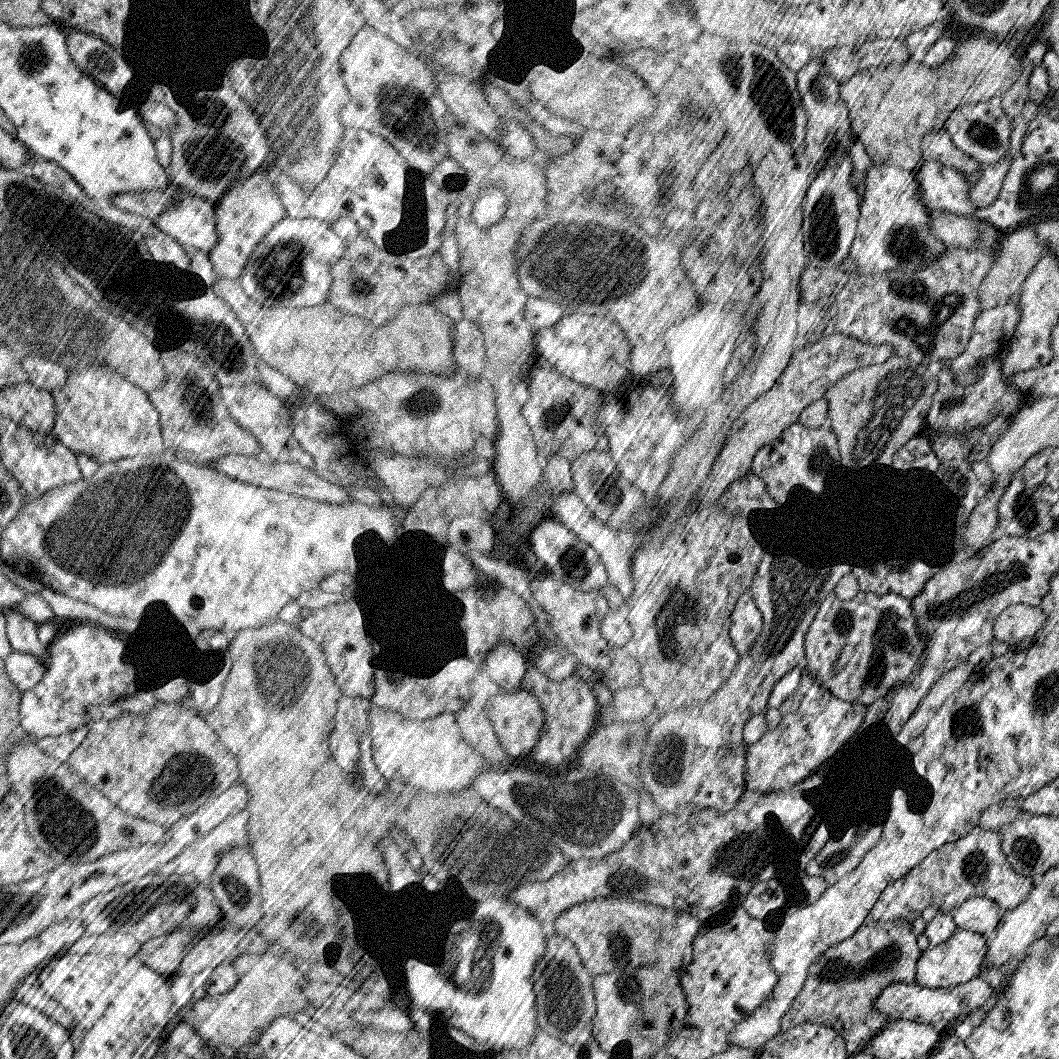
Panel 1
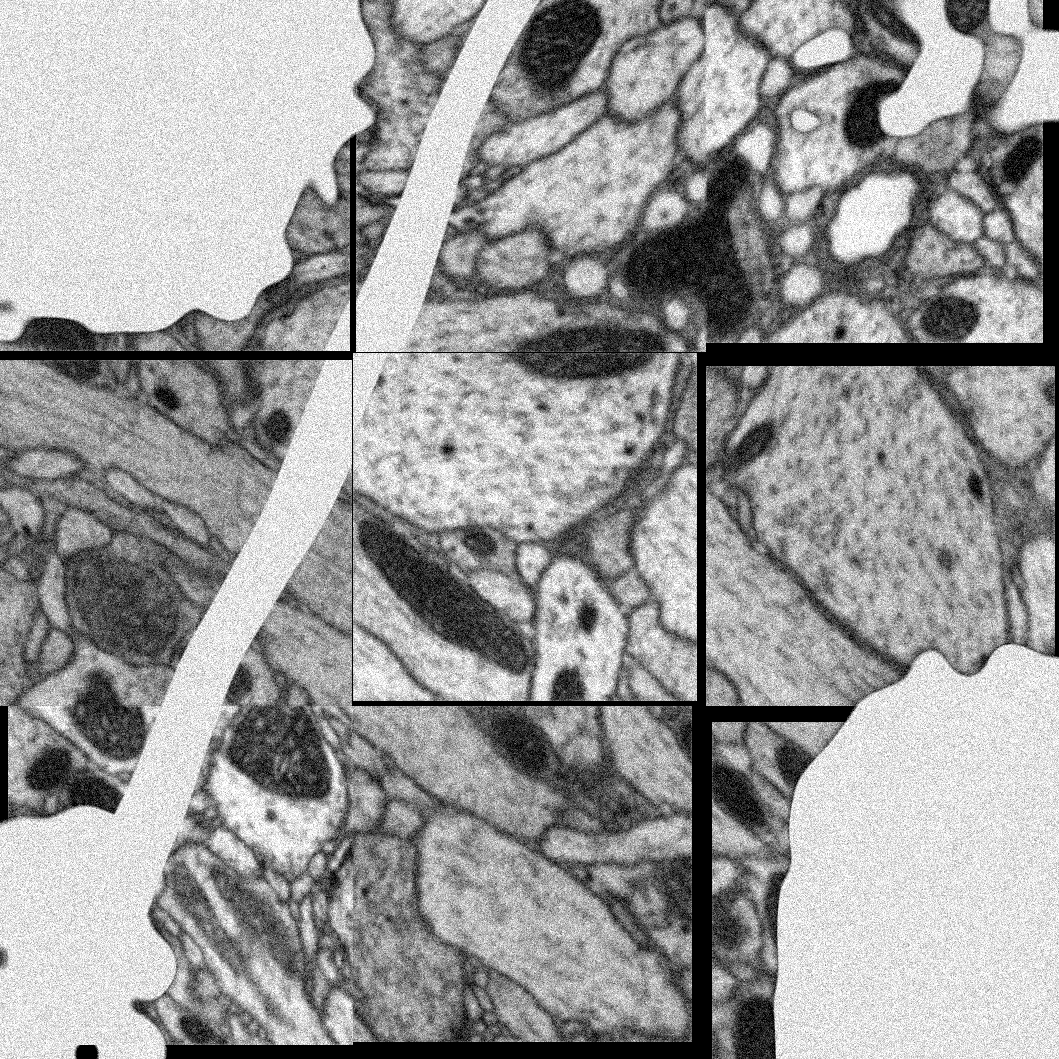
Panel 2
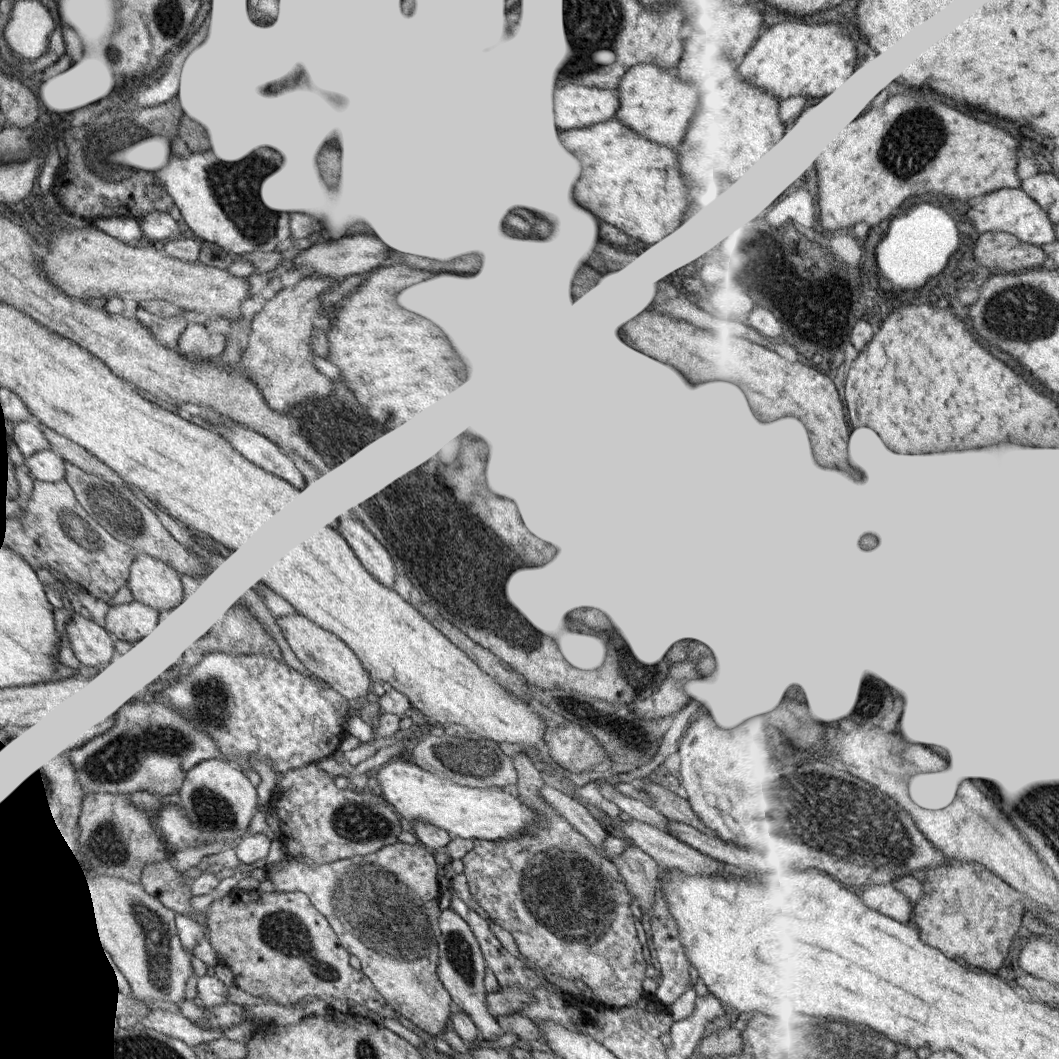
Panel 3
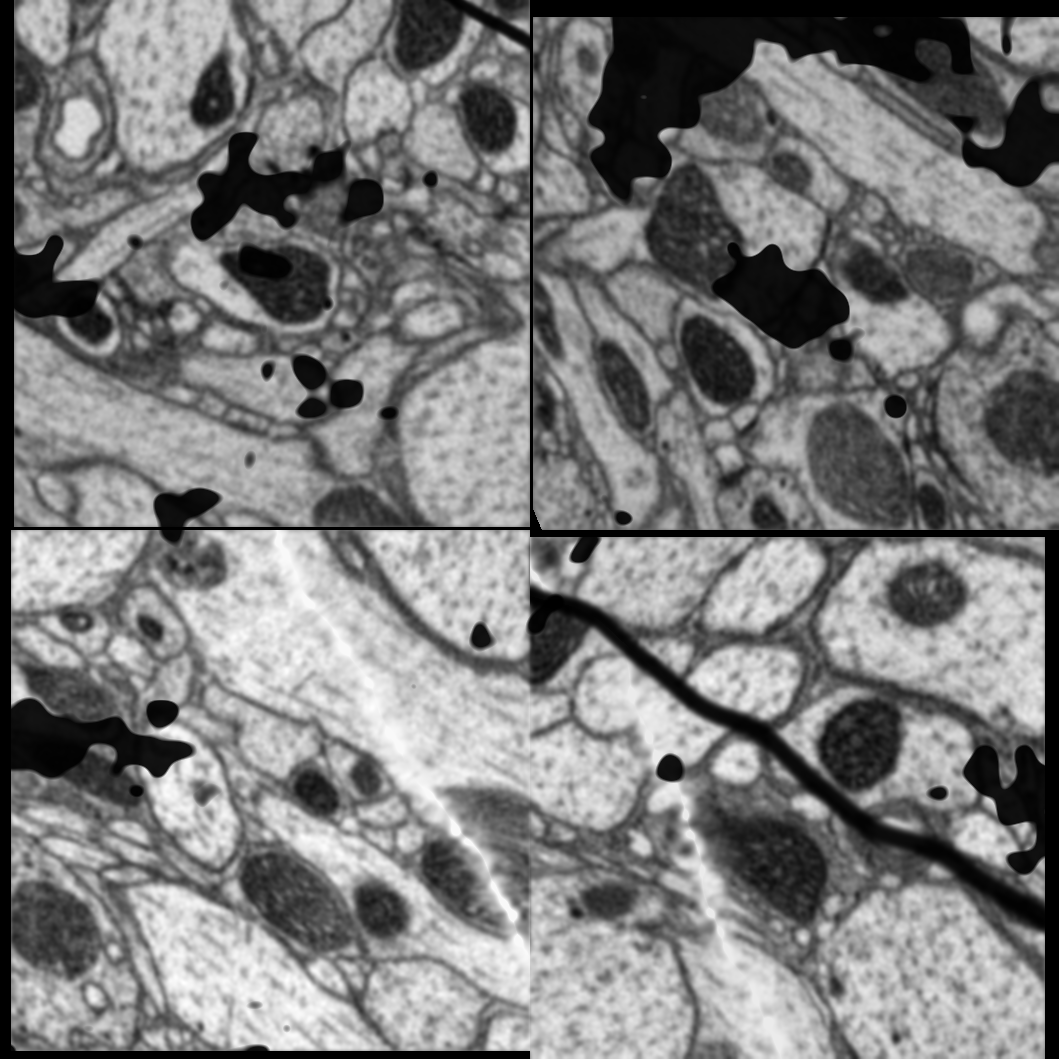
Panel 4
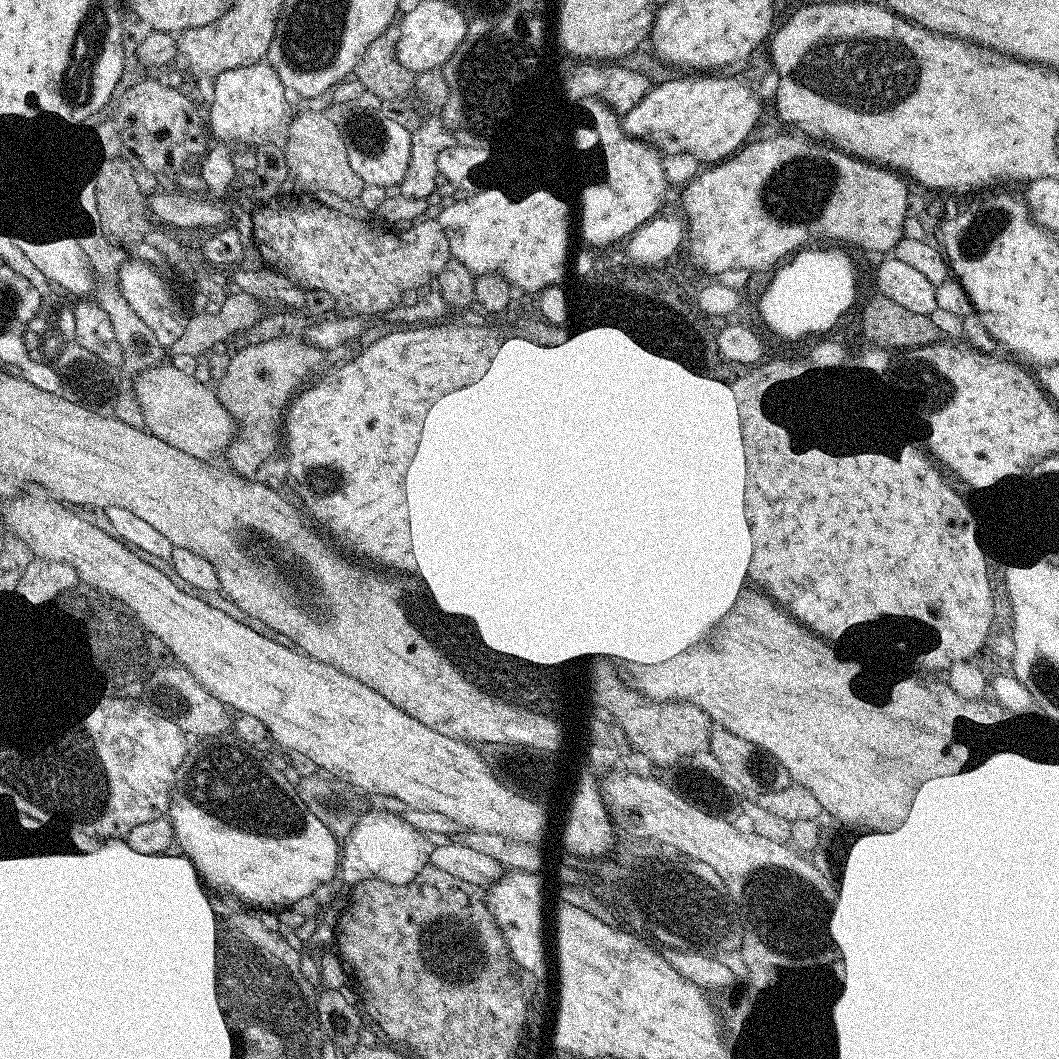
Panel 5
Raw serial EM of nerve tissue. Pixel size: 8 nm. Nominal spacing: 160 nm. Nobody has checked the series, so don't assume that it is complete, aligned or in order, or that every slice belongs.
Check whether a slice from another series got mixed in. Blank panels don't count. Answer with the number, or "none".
1

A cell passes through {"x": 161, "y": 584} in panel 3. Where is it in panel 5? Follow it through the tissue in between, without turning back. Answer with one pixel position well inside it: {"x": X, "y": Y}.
{"x": 42, "y": 582}

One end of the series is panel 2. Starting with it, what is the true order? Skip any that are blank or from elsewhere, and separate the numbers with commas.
2, 5, 4, 3

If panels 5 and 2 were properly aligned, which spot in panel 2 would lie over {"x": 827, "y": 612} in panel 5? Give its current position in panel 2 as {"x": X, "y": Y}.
{"x": 853, "y": 621}

